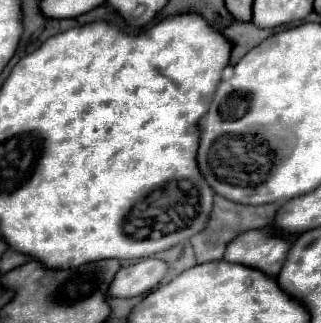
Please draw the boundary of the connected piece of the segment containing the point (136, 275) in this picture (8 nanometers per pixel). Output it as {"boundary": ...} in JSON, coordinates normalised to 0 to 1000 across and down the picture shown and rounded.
{"boundary":[[[449,802],[380,827],[336,889],[343,920],[430,920],[498,876],[517,814],[498,802]]]}

